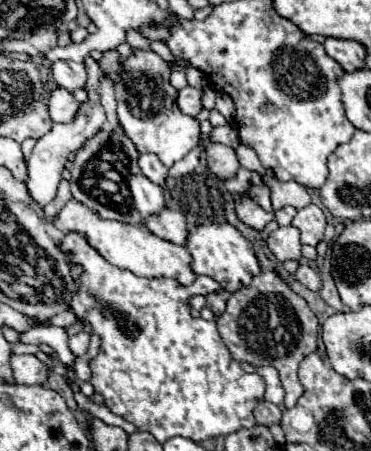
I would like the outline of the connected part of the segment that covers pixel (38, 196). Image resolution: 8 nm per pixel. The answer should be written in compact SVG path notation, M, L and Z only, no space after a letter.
M87 57L83 63L85 63L87 75L89 75L89 77L87 77L89 101L81 105L79 115L75 117L73 123L55 123L53 129L37 141L37 145L33 147L31 155L27 157L27 167L29 167L29 175L31 175L29 181L27 181L27 191L29 191L31 199L33 199L39 207L47 205L47 203L55 197L57 185L59 185L59 181L61 181L61 173L63 173L63 169L65 169L65 163L67 163L69 153L77 153L77 151L83 147L83 143L85 143L87 139L91 139L95 133L99 133L101 125L105 123L105 111L103 111L103 107L101 107L101 103L99 103L99 97L97 97L97 93L95 93L95 85L97 85L97 81L99 81L99 65L97 65L97 61L91 59L91 57Z

